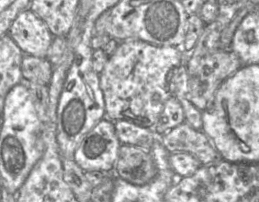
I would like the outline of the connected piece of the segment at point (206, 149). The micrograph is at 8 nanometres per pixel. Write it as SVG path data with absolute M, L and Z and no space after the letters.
M186 122L163 134L161 142L169 153L188 152L203 165L218 163L222 160L222 156L204 132L192 128Z

